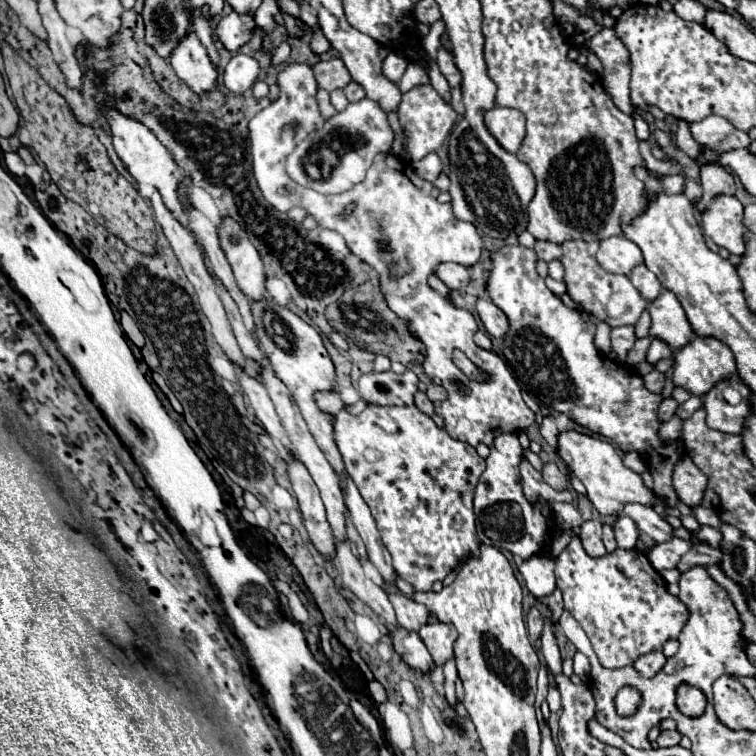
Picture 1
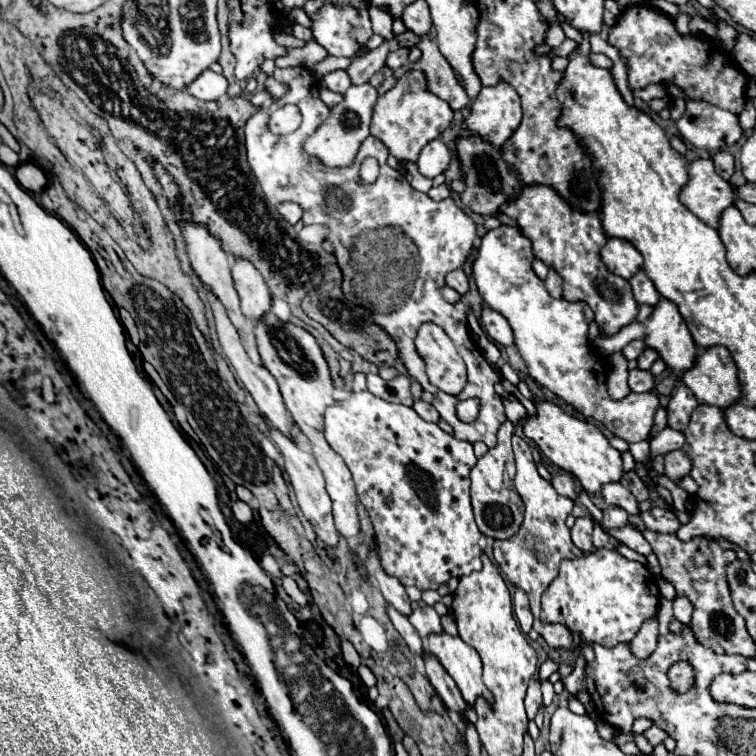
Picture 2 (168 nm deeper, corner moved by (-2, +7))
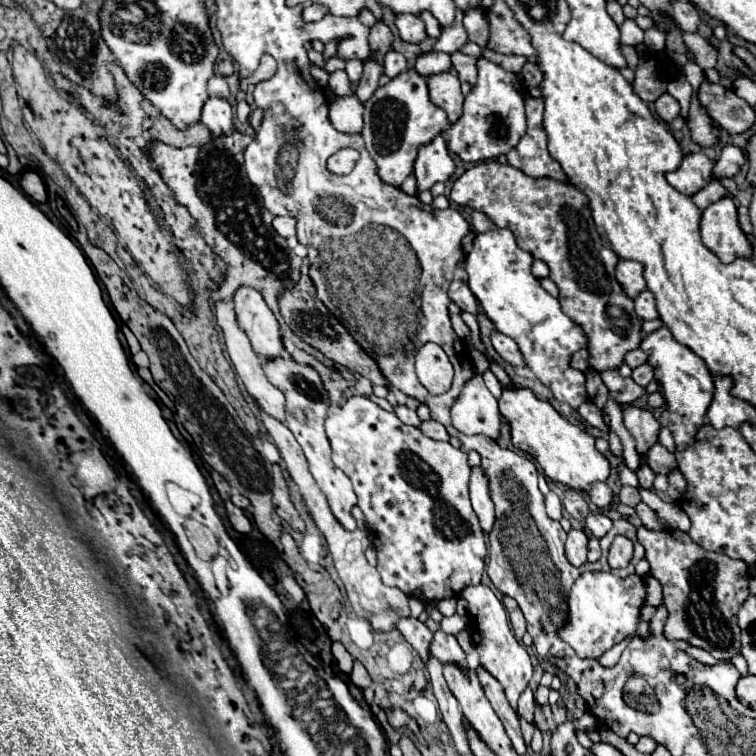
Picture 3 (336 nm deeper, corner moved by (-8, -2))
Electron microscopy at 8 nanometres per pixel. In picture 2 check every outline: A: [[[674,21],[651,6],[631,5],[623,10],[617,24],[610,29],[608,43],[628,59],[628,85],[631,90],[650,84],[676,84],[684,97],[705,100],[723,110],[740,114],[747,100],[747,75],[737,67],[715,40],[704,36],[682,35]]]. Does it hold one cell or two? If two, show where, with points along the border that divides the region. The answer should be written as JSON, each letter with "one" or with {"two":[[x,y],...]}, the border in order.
{"A":"one"}

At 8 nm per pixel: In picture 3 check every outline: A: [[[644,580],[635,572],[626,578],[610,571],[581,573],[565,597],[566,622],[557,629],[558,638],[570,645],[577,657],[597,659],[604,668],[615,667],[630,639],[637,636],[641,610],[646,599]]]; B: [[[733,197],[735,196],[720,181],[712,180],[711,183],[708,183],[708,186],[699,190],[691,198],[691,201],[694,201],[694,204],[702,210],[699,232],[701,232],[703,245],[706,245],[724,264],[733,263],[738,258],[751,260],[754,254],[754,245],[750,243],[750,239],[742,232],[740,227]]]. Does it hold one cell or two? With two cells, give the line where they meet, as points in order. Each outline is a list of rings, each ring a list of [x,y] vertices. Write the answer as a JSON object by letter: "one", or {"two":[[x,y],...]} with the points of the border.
{"A":{"two":[[629,639],[627,637],[614,644],[597,659]]},"B":{"two":[[731,198],[723,196],[702,210]]}}

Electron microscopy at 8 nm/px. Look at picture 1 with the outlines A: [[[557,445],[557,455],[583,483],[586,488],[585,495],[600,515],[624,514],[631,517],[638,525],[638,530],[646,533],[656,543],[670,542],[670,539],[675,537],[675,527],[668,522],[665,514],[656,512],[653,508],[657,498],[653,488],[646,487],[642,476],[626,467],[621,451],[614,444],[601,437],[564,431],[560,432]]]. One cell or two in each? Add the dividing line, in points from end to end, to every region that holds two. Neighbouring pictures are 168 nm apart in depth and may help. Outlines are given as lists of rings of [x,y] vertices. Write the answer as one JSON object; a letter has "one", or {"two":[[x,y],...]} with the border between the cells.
{"A":{"two":[[652,507],[642,505],[639,502],[630,502],[623,508],[623,513]]}}

